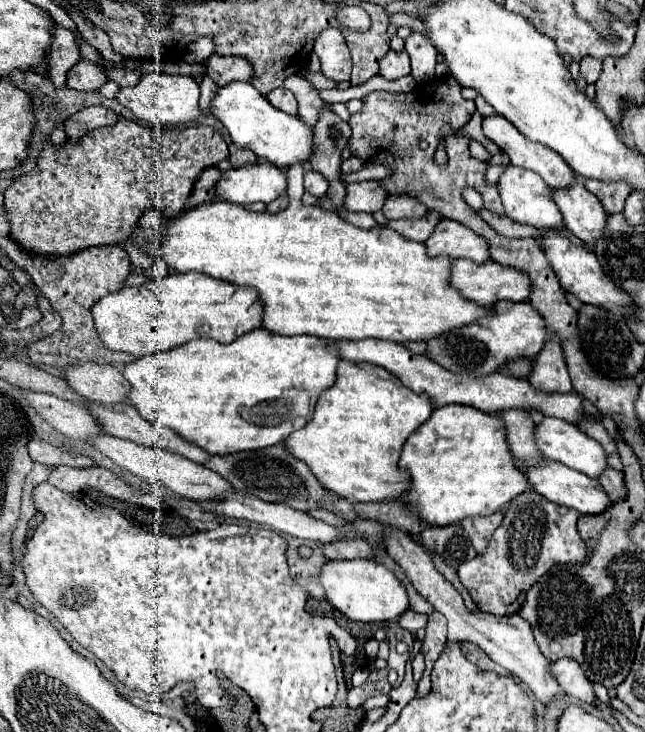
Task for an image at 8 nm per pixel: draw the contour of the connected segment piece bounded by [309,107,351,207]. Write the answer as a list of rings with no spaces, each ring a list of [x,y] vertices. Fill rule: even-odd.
[[[329,107],[319,111],[319,119],[313,127],[313,161],[309,161],[311,169],[319,171],[329,179],[329,197],[335,207],[341,205],[345,197],[345,185],[339,181],[341,171],[341,151],[349,143],[351,127],[341,121]]]

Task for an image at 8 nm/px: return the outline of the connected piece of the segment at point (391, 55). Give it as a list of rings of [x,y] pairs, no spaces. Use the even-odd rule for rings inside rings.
[[[389,51],[379,63],[379,75],[389,79],[389,81],[401,79],[401,77],[405,77],[409,73],[411,73],[411,69],[409,69],[409,55],[405,51],[401,51],[401,53]]]

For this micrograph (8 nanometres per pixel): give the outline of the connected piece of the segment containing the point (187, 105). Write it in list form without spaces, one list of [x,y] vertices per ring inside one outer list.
[[[151,73],[141,77],[135,87],[125,87],[115,97],[123,107],[127,107],[137,119],[151,121],[159,125],[179,125],[193,123],[199,119],[199,85],[193,77],[183,75],[167,75],[167,73]]]

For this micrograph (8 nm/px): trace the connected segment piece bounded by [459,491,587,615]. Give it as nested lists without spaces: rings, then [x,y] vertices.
[[[529,491],[517,495],[507,505],[503,521],[501,521],[499,529],[495,531],[493,539],[489,541],[489,549],[483,555],[475,557],[473,561],[467,561],[467,563],[459,565],[459,579],[461,579],[463,587],[469,591],[471,599],[477,605],[477,609],[481,609],[485,613],[493,613],[493,615],[513,615],[513,613],[517,613],[521,609],[527,591],[553,565],[559,565],[559,563],[577,565],[577,563],[585,561],[585,557],[587,557],[587,545],[579,537],[577,519],[579,519],[579,513],[575,509],[551,503],[551,501],[547,501],[541,495],[529,495]]]

